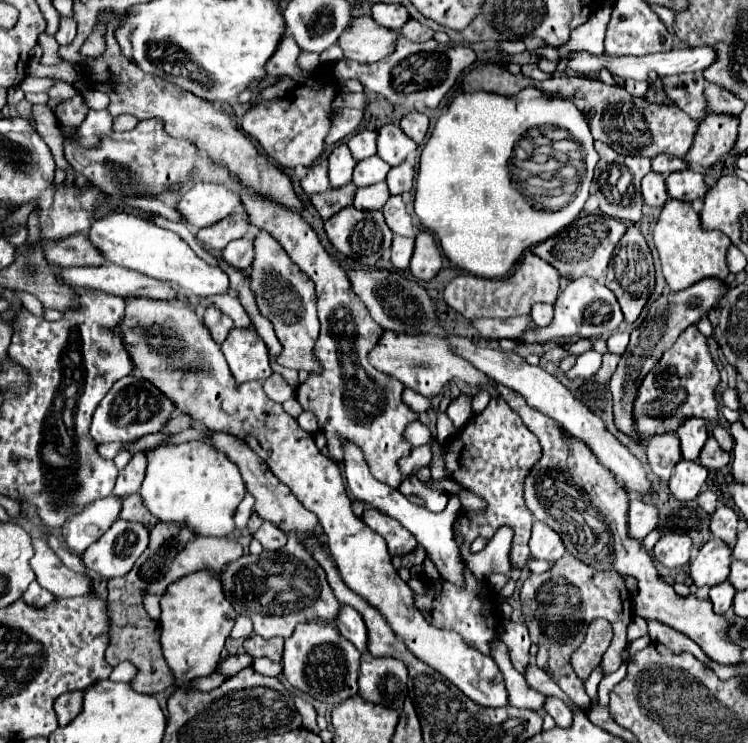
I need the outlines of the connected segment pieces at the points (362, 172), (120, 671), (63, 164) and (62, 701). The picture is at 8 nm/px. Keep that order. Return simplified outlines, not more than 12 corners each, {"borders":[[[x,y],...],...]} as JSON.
{"borders":[[[379,156],[355,166],[353,184],[383,182],[391,166]],[[121,662],[113,668],[109,680],[131,682],[137,668],[133,662]],[[33,106],[35,128],[65,172],[63,184],[75,182],[75,170],[63,154],[57,118],[47,106]],[[83,690],[55,700],[59,724],[65,726],[81,712]]]}

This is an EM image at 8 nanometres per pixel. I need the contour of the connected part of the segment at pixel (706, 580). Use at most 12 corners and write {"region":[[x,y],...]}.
{"region":[[709,540],[691,562],[695,586],[727,580],[731,550]]}

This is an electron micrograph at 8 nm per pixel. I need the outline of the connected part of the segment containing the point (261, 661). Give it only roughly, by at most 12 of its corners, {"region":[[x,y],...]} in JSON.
{"region":[[253,658],[251,668],[263,676],[279,676],[283,666]]}

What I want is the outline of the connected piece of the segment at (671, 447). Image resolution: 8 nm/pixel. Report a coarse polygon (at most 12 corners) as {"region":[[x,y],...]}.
{"region":[[677,434],[647,442],[647,466],[661,482],[669,482],[683,458]]}

